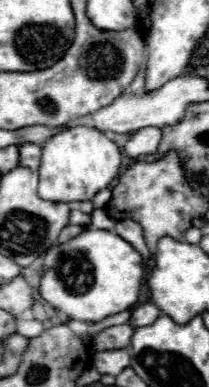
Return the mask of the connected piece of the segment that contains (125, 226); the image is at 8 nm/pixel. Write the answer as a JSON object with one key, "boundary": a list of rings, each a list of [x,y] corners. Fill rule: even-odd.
{"boundary":[[[122,219],[122,221],[116,223],[116,233],[118,233],[124,241],[128,241],[128,243],[142,255],[142,259],[144,259],[144,271],[148,271],[150,251],[148,251],[148,247],[146,247],[144,237],[142,237],[142,227],[140,227],[136,221],[132,221],[132,219]]]}

